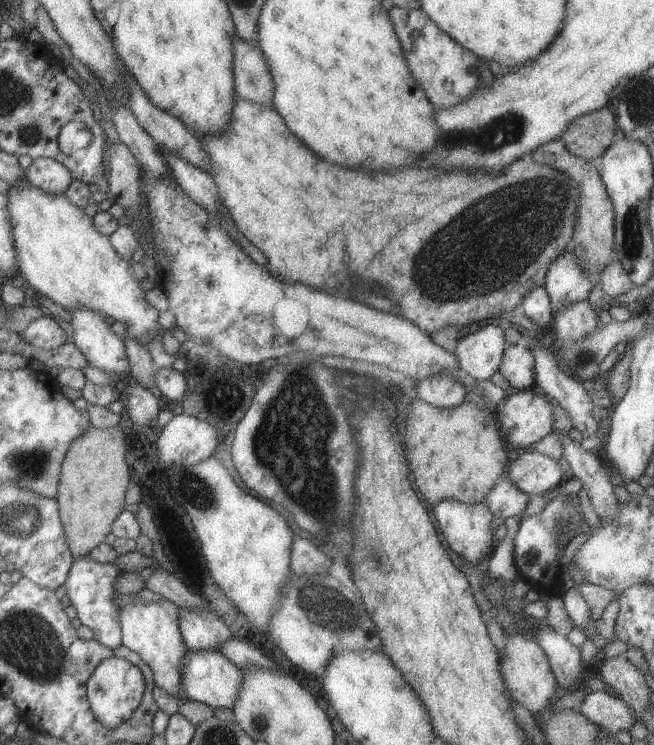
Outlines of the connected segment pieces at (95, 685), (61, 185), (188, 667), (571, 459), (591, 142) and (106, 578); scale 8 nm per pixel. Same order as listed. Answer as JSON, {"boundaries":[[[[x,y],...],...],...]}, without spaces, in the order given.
{"boundaries":[[[[106,658],[93,670],[86,683],[86,700],[95,719],[106,728],[116,728],[122,721],[128,721],[138,708],[145,692],[145,681],[141,672],[122,658]]],[[[49,158],[33,159],[24,174],[33,187],[38,187],[45,193],[54,193],[55,195],[64,194],[72,182],[67,168]]],[[[189,650],[181,658],[180,692],[190,701],[204,703],[211,710],[231,709],[237,700],[237,690],[241,688],[242,671],[220,652],[211,650]]],[[[552,431],[559,439],[562,457],[568,462],[573,474],[581,482],[593,510],[601,520],[611,520],[617,514],[619,501],[614,487],[608,478],[604,460],[594,452],[583,450],[579,443],[573,442],[569,435]]],[[[604,107],[575,118],[559,139],[567,153],[589,161],[603,156],[616,130],[616,118]]],[[[88,556],[73,559],[73,564],[65,577],[65,592],[70,604],[76,610],[76,617],[81,625],[93,631],[93,639],[110,649],[117,649],[121,645],[119,624],[119,607],[113,603],[118,592],[114,588],[114,581],[121,571],[115,564],[97,564]]]]}

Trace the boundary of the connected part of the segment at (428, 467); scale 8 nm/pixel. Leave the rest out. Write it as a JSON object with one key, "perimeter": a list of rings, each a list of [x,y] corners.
{"perimeter":[[[419,398],[412,400],[409,414],[405,418],[405,434],[409,438],[404,436],[403,444],[409,448],[405,448],[404,455],[409,460],[407,466],[413,484],[425,502],[431,506],[437,504],[439,500],[456,500],[465,504],[484,502],[487,492],[506,473],[504,464],[507,460],[507,448],[499,433],[495,415],[485,408],[477,408],[467,400],[455,408],[435,408]]]}

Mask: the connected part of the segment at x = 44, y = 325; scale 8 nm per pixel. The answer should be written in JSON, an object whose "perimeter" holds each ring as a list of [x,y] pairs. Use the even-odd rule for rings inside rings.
{"perimeter":[[[41,316],[30,322],[20,333],[33,348],[55,349],[65,343],[65,332],[52,317]]]}

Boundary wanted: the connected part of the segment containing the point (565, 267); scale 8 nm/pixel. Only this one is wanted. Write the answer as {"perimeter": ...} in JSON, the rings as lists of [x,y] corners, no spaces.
{"perimeter":[[[572,250],[563,251],[549,262],[544,277],[544,288],[553,313],[575,301],[587,300],[591,280],[582,269]]]}

